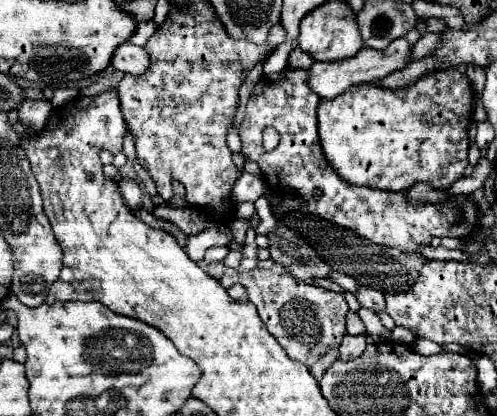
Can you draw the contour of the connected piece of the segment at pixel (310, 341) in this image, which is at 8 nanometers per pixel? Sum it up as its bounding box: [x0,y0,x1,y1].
[221,265,349,365]

